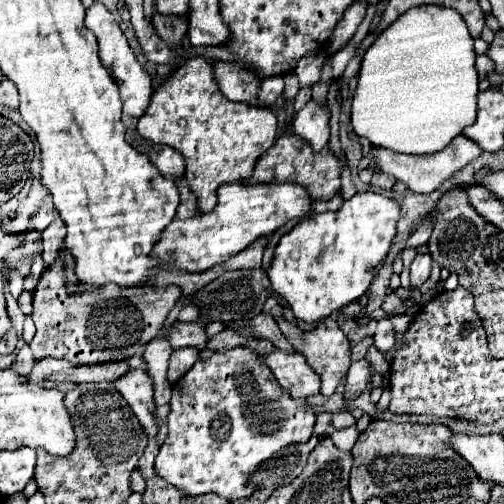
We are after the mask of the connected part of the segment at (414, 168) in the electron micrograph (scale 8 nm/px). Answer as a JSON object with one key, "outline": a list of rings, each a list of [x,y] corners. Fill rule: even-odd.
{"outline":[[[456,136],[442,152],[436,152],[436,154],[398,154],[398,152],[384,150],[384,148],[372,148],[374,162],[378,164],[378,168],[382,172],[398,178],[400,182],[404,182],[416,194],[430,194],[430,192],[438,190],[444,180],[454,176],[454,172],[458,172],[472,160],[476,160],[482,152],[484,150],[478,148],[478,144],[468,140],[466,136]]]}

